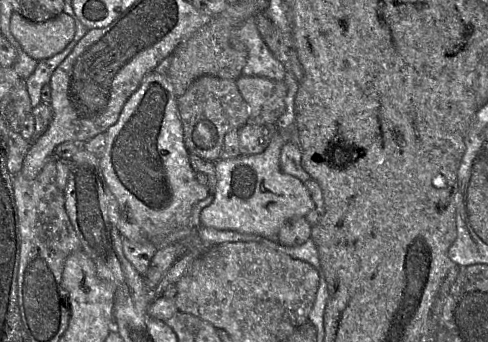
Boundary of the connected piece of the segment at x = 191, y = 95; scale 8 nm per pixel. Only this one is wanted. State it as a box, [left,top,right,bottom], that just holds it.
[178,75,249,162]

